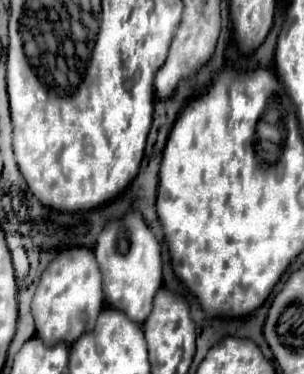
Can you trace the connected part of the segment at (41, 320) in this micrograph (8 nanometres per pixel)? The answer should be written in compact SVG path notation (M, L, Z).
M70 247L64 249L62 253L58 253L58 257L54 257L54 261L50 261L50 265L46 267L46 271L40 277L36 295L34 295L34 321L36 321L36 333L38 337L42 337L42 341L46 345L54 345L54 343L68 343L72 345L84 331L94 329L94 321L98 317L98 313L104 307L104 293L102 293L102 273L98 267L98 261L94 257L94 251L88 247Z

